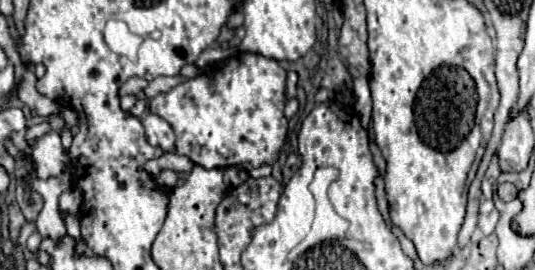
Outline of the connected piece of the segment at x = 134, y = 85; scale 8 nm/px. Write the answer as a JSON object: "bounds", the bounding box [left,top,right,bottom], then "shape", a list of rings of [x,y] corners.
{"bounds":[119,78,149,96],"shape":[[[129,78],[129,80],[121,86],[119,94],[121,94],[121,96],[123,96],[123,94],[137,94],[137,92],[143,90],[147,84],[149,84],[149,82],[147,82],[145,78]]]}

